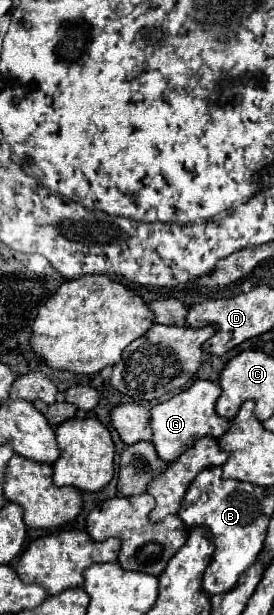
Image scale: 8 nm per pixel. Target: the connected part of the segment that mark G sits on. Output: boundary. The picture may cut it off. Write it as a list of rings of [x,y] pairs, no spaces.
[[[196,380],[188,390],[152,408],[152,418],[150,418],[150,426],[154,430],[152,442],[156,446],[158,456],[164,462],[174,462],[186,448],[194,446],[196,438],[204,438],[204,436],[220,438],[228,430],[230,426],[228,420],[214,412],[214,404],[218,396],[220,396],[220,386],[216,382]]]

